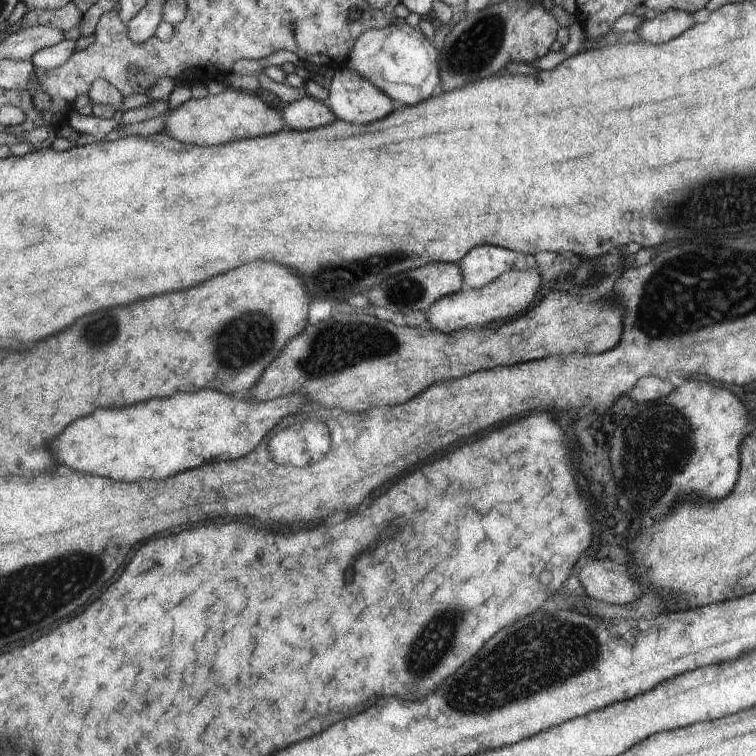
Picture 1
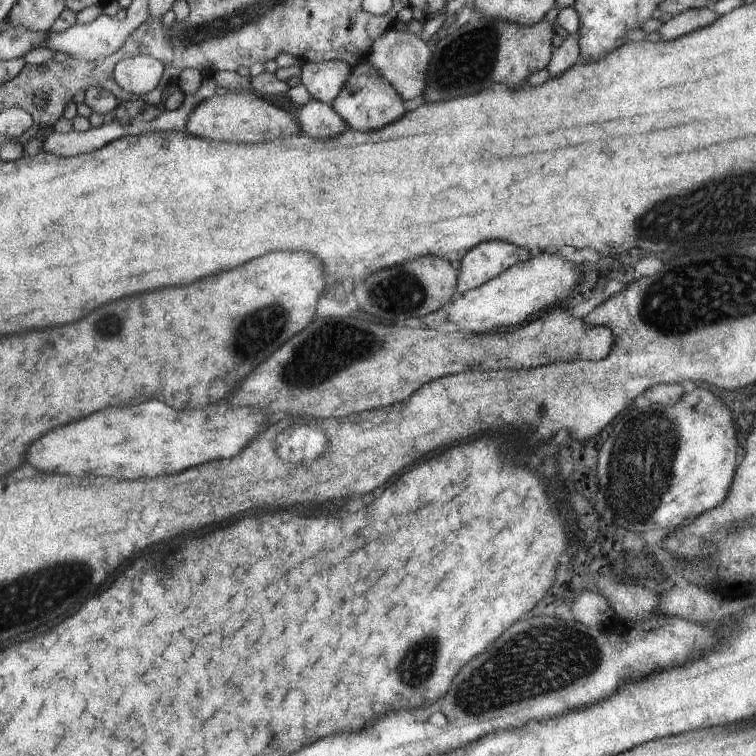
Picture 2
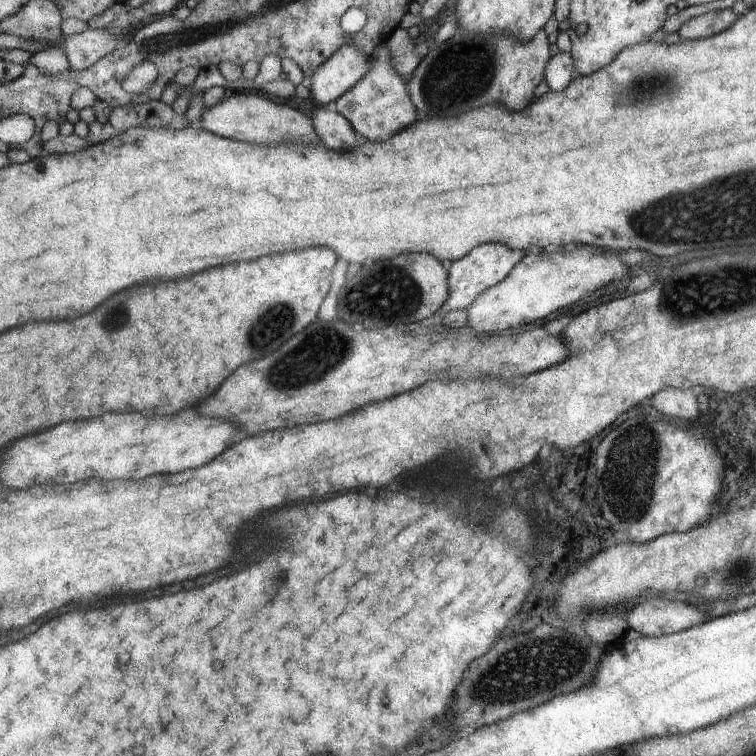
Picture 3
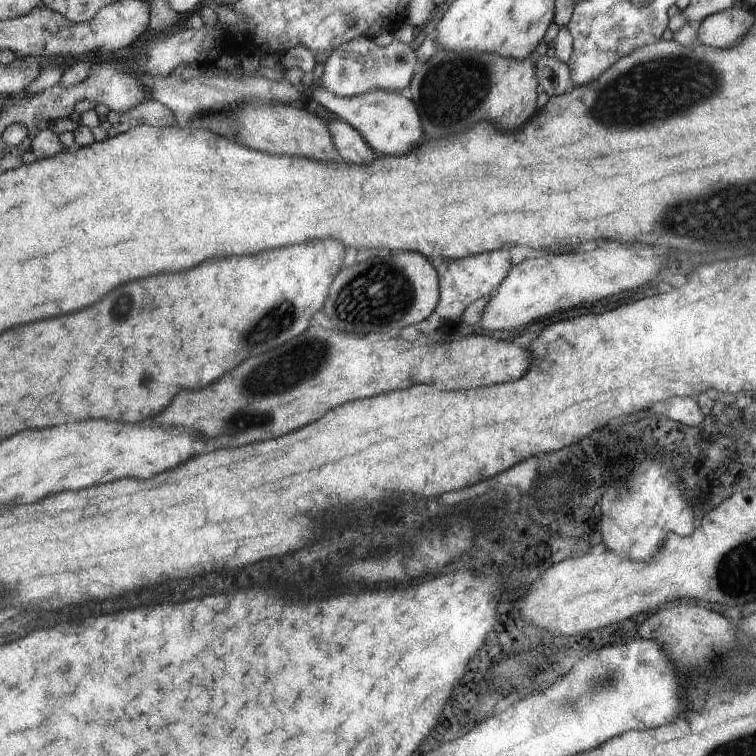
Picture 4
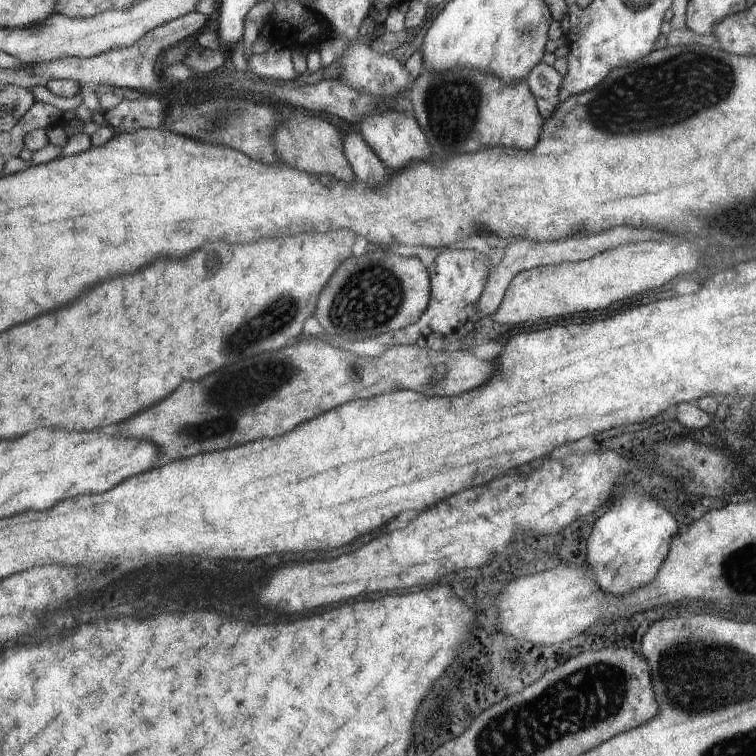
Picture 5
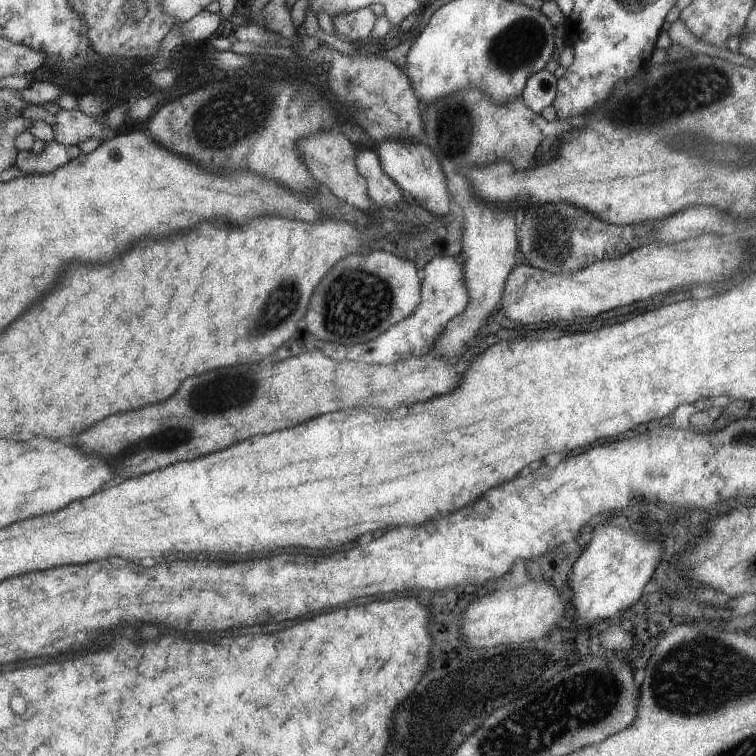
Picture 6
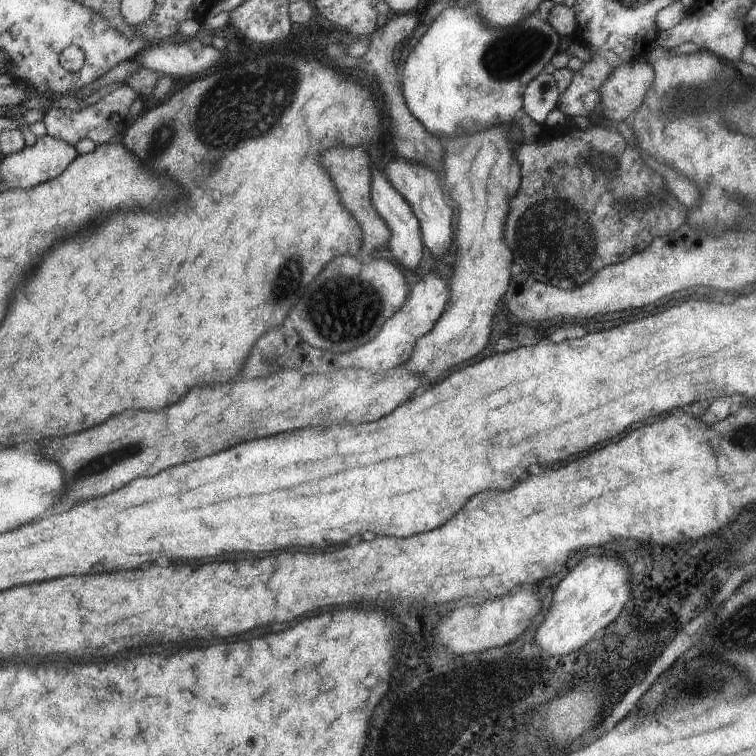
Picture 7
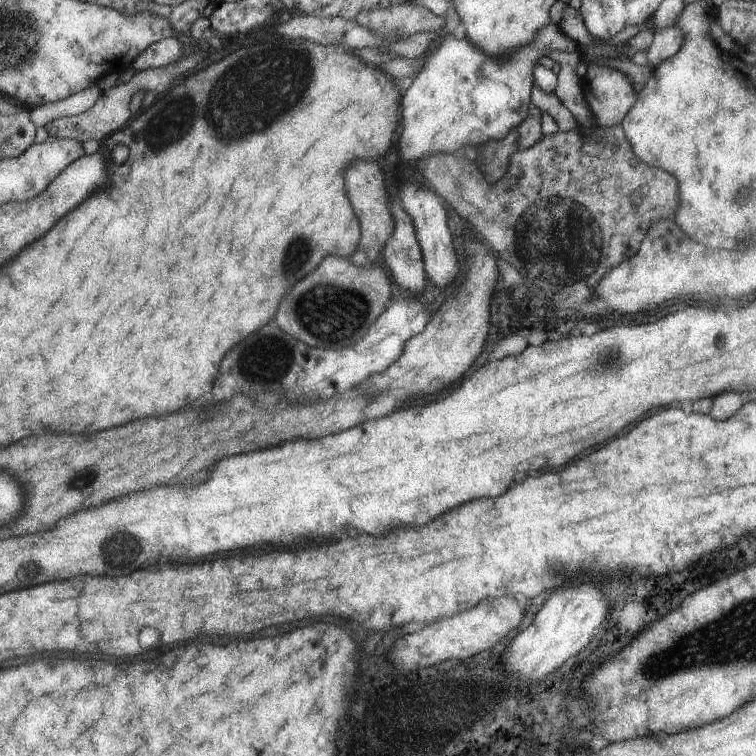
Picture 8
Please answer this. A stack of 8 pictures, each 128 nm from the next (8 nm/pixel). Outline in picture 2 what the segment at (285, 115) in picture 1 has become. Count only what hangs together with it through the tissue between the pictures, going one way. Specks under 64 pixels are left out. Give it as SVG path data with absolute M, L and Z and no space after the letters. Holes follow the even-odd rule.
M310 98L297 110L297 122L301 132L313 136L313 138L327 138L335 136L345 128L342 117L335 112L330 103Z

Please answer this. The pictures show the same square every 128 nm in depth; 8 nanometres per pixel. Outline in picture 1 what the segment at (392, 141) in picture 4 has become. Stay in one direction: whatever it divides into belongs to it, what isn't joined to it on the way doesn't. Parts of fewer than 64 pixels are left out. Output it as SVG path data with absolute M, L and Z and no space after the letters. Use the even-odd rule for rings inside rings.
M349 68L330 71L330 87L324 92L325 104L334 116L347 122L371 122L391 112L391 100L383 90L363 80Z

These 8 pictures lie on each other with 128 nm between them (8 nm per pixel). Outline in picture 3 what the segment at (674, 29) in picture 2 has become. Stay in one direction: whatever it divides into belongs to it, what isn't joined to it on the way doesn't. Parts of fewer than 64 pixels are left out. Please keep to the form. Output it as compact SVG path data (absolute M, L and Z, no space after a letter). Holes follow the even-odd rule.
M730 8L709 11L685 20L676 33L681 39L705 38L705 36L711 36L711 34L717 34L717 32L725 30L731 22L737 20L737 17L738 15L734 14Z

